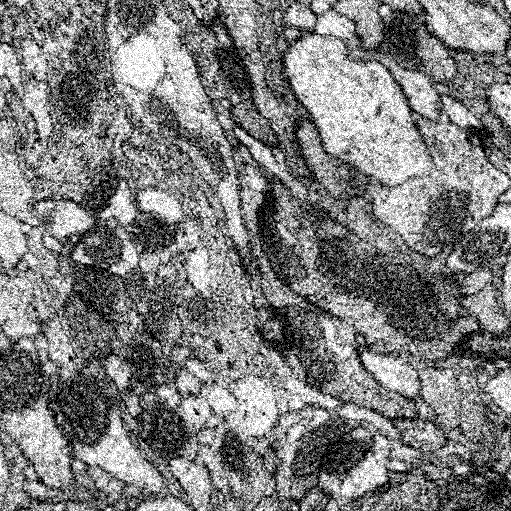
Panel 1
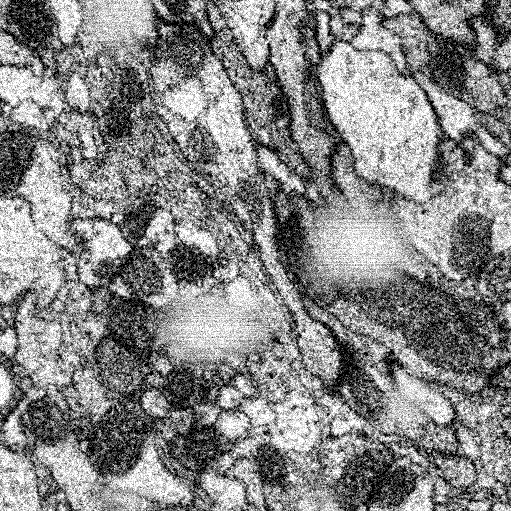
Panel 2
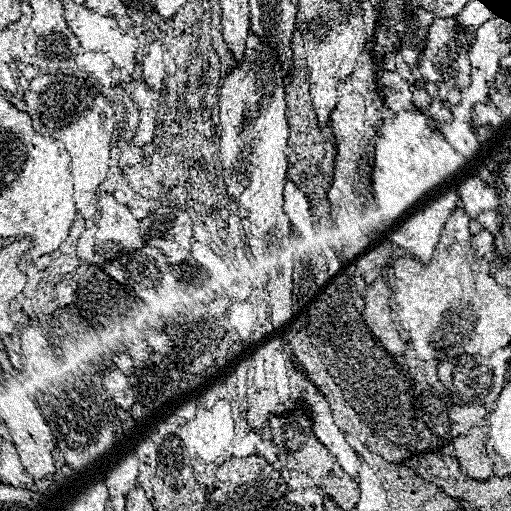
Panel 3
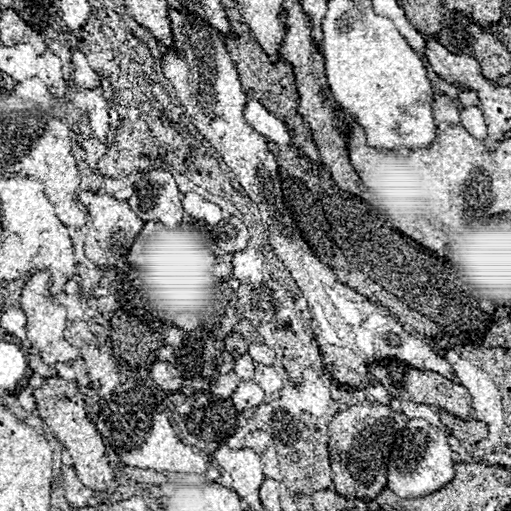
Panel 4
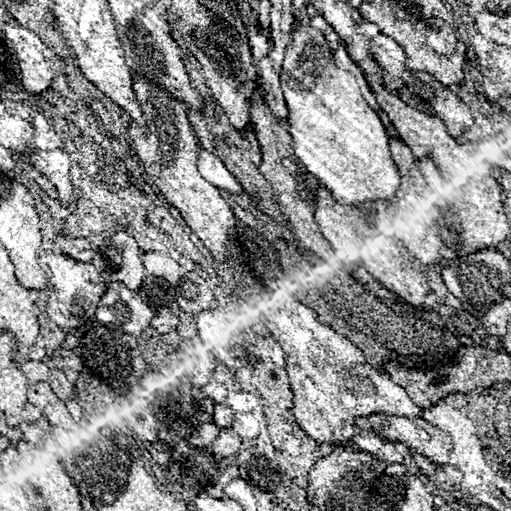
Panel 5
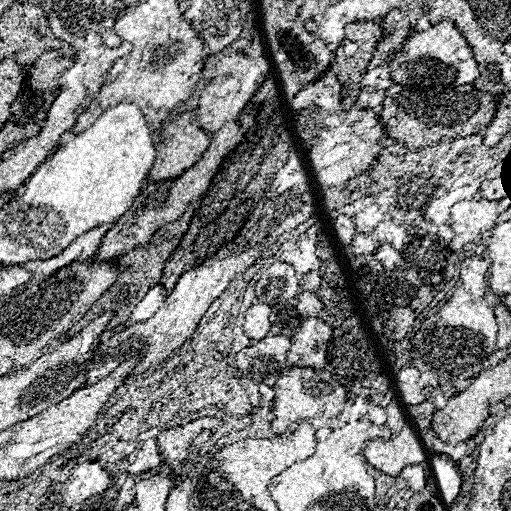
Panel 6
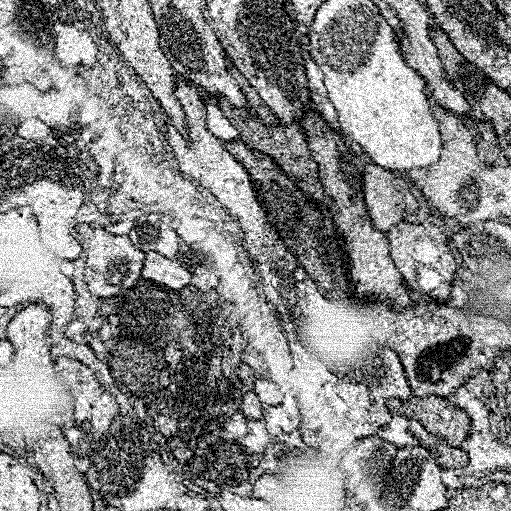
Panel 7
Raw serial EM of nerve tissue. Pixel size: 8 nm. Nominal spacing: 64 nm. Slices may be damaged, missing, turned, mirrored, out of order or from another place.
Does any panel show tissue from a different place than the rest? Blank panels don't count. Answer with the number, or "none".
none

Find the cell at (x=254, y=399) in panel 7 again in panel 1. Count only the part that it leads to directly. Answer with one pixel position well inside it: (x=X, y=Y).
(x=187, y=383)

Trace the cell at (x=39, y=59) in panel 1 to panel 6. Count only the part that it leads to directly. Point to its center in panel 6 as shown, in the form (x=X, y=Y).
(x=148, y=458)

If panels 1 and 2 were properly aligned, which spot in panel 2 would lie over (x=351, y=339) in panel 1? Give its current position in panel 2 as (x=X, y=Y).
(x=391, y=364)

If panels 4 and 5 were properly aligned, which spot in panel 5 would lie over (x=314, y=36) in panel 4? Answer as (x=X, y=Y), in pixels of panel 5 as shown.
(x=272, y=92)

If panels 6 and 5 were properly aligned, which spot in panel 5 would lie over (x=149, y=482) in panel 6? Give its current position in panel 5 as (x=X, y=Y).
(x=23, y=134)

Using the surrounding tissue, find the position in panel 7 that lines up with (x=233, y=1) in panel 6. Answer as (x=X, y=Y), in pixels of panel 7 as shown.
(x=501, y=270)

